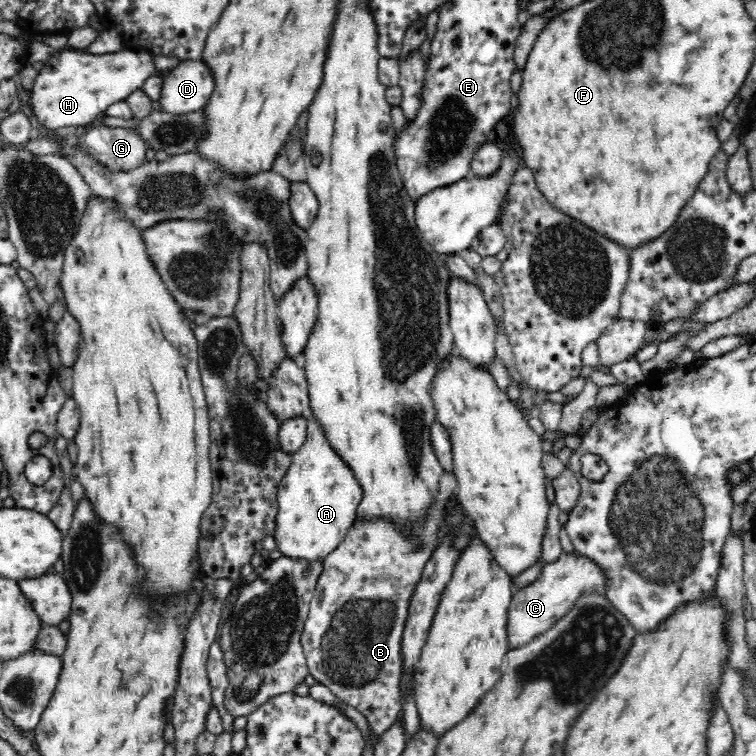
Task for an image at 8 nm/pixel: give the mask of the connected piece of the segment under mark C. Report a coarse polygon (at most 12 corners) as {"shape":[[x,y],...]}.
{"shape":[[563,552],[515,590],[508,650],[523,647],[582,593],[605,594],[588,557]]}

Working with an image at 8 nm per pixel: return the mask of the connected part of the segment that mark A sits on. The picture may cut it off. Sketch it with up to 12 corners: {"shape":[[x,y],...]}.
{"shape":[[320,419],[277,490],[282,555],[325,559],[364,491]]}

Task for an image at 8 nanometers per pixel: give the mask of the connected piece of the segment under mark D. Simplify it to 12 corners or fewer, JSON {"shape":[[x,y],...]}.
{"shape":[[179,61],[163,74],[156,106],[172,114],[204,109],[216,88],[210,65]]}

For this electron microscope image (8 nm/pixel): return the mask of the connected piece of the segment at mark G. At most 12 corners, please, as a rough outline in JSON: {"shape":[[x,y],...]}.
{"shape":[[98,122],[79,131],[96,161],[114,171],[145,161],[135,127]]}

